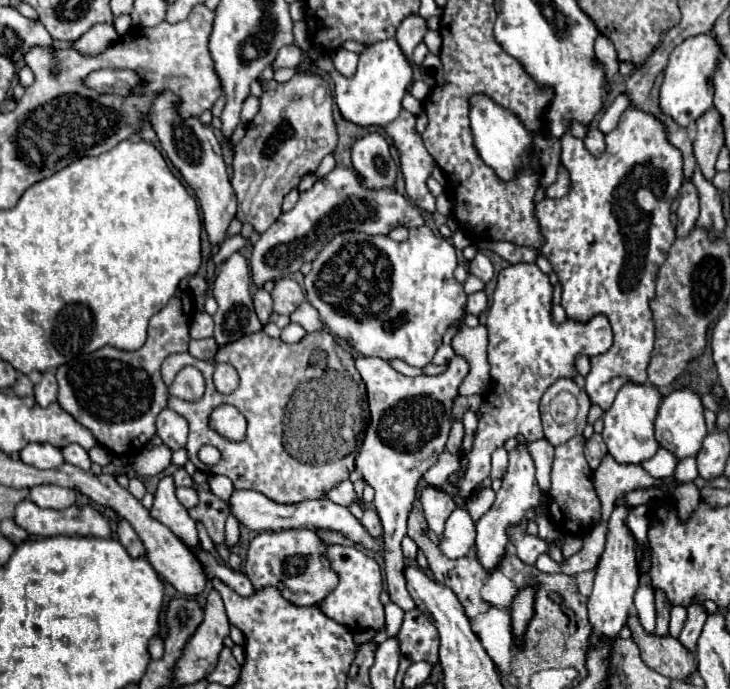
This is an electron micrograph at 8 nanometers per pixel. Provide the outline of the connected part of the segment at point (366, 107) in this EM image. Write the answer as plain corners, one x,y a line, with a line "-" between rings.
394,38
390,40
380,40
372,46
368,46
362,54
360,54
360,62
358,62
358,70
354,76
346,78
340,76
334,66
330,56
320,56
320,60
314,62
320,70
330,72
330,76
334,78
336,84
336,92
334,92
334,100
336,106
340,110
340,116
346,122
352,122
356,126
386,126
392,120
396,120
396,116
402,110
402,98
404,92
408,92
410,84
412,84
412,68
408,58
400,52
400,46

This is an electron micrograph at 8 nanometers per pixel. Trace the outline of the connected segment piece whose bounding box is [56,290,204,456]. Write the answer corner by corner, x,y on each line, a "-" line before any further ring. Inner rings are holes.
176,290
170,302
152,316
148,326
148,340
136,352
104,346
56,368
62,410
66,410
78,424
88,428
96,442
112,454
140,454
146,442
156,434
156,416
162,412
162,408
166,408
170,396
182,400
200,400
204,394
204,376
200,376
196,368
180,370
172,386
166,386
160,376
164,358
188,350
188,320
192,316
192,304
194,300
188,292

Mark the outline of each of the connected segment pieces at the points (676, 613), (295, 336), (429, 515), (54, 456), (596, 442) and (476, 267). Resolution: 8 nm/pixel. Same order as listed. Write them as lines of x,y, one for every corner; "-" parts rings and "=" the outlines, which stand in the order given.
672,608
670,610
670,636
678,638
680,630
684,628
686,622
686,608
=
290,324
290,326
286,326
284,330
282,330
282,340
284,342
288,342
288,344
294,344
294,342
300,342
302,338
306,336
306,330
302,328
302,326
298,326
298,324
=
428,486
428,488
422,490
420,500
422,500
422,506
424,506
424,518
428,522
428,528
434,530
440,536
444,532
444,522
448,520
452,510
456,510
452,496
448,496
446,492
442,492
438,488
=
32,442
28,444
22,452
20,452
20,460
24,464
30,464
30,466
36,466
36,468
58,468
64,464
64,458
62,458
62,452
52,446
52,444
40,444
40,442
=
594,434
588,442
586,442
586,460
588,466
592,470
596,470
600,466
600,460
606,456
606,448
604,448
604,440
600,434
=
478,252
478,254
470,260
470,274
474,274
476,278
480,278
482,282
488,282
488,280
494,276
492,262
490,262
482,252

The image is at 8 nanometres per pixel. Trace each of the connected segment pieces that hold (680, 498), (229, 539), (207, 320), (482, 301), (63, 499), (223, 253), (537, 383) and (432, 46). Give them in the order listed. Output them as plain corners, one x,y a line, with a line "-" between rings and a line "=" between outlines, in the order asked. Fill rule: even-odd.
688,482
688,484
680,484
676,490
674,490
674,502
676,502
676,508
680,512
680,516
690,516
698,504
700,504
700,490
696,488
694,482
=
230,516
226,522
226,544
234,546
240,540
240,522
236,516
=
206,312
195,314
190,321
189,336
192,338
210,338
212,330
214,330
214,322
212,316
=
474,292
474,294
470,294
468,296
468,306
466,306
466,310
470,312
470,314
480,314
480,312
484,312
486,310
486,306
488,306
488,300
486,300
486,294
484,292
=
36,486
30,488
30,500
38,504
40,508
52,508
52,510
64,510
74,504
76,492
70,488
60,488
60,486
=
238,234
238,236
232,236
232,238
228,238
228,240
224,240
222,246
220,246
218,256
214,258
214,262
216,262
216,264
222,264
222,262
224,262
226,258
230,258
234,252
242,250
244,244
246,244
246,240
244,240
240,234
=
518,262
498,272
498,284
486,322
492,388
484,394
478,412
478,430
474,448
468,454
468,470
462,478
458,478
458,474
450,476
452,486
462,498
468,498
474,488
490,476
490,456
496,448
504,446
508,438
524,436
526,440
540,440
544,436
538,412
540,398
558,378
572,378
578,374
574,368
576,356
604,354
612,346
612,328
606,316
594,316
588,324
576,320
554,324
550,310
552,286
536,264
=
428,30
426,36
424,36
424,42
426,42
426,46
432,54
440,52
440,34
436,30

